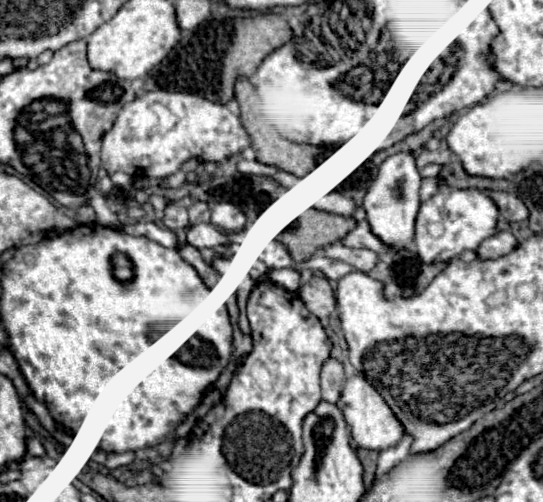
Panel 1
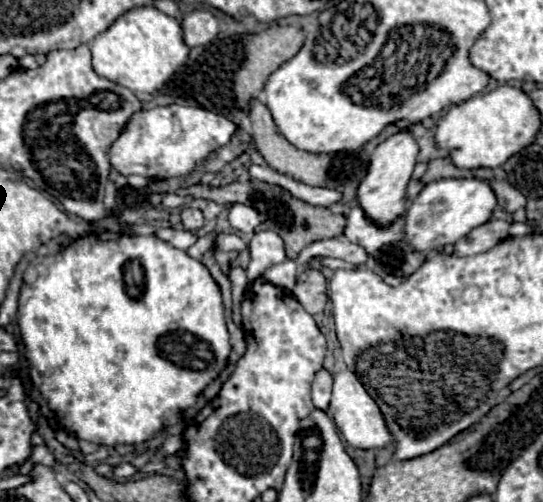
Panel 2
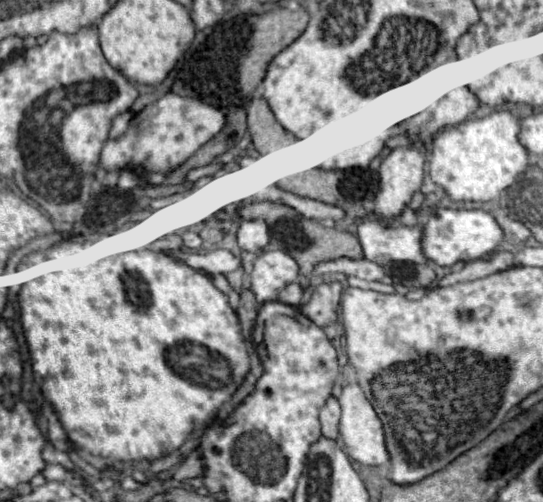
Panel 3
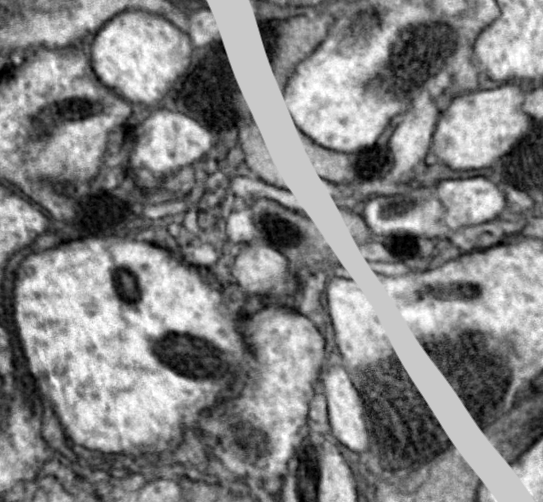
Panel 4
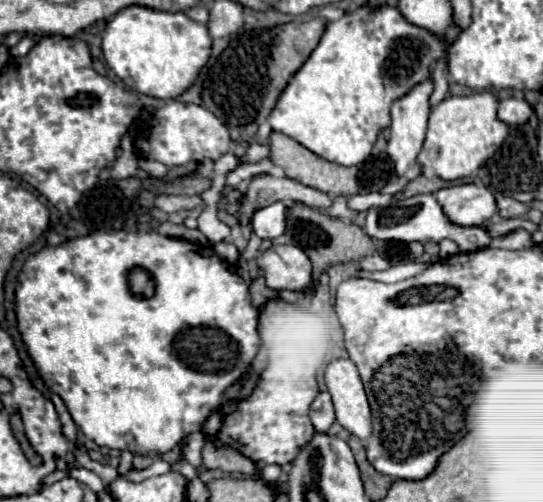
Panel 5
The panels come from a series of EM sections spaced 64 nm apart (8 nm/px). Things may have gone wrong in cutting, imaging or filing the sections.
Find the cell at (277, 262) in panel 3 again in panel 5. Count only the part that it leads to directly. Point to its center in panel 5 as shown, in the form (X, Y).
(284, 267)

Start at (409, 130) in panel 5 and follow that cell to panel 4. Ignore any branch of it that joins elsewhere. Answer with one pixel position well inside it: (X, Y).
(411, 141)

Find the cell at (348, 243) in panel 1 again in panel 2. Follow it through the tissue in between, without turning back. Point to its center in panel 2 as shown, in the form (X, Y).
(360, 231)

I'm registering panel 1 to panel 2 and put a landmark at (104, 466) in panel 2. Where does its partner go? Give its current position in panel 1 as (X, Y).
(118, 475)

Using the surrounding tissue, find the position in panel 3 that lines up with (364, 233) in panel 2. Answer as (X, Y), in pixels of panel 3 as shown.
(374, 251)

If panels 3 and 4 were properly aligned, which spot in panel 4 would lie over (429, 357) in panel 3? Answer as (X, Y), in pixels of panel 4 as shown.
(433, 335)

